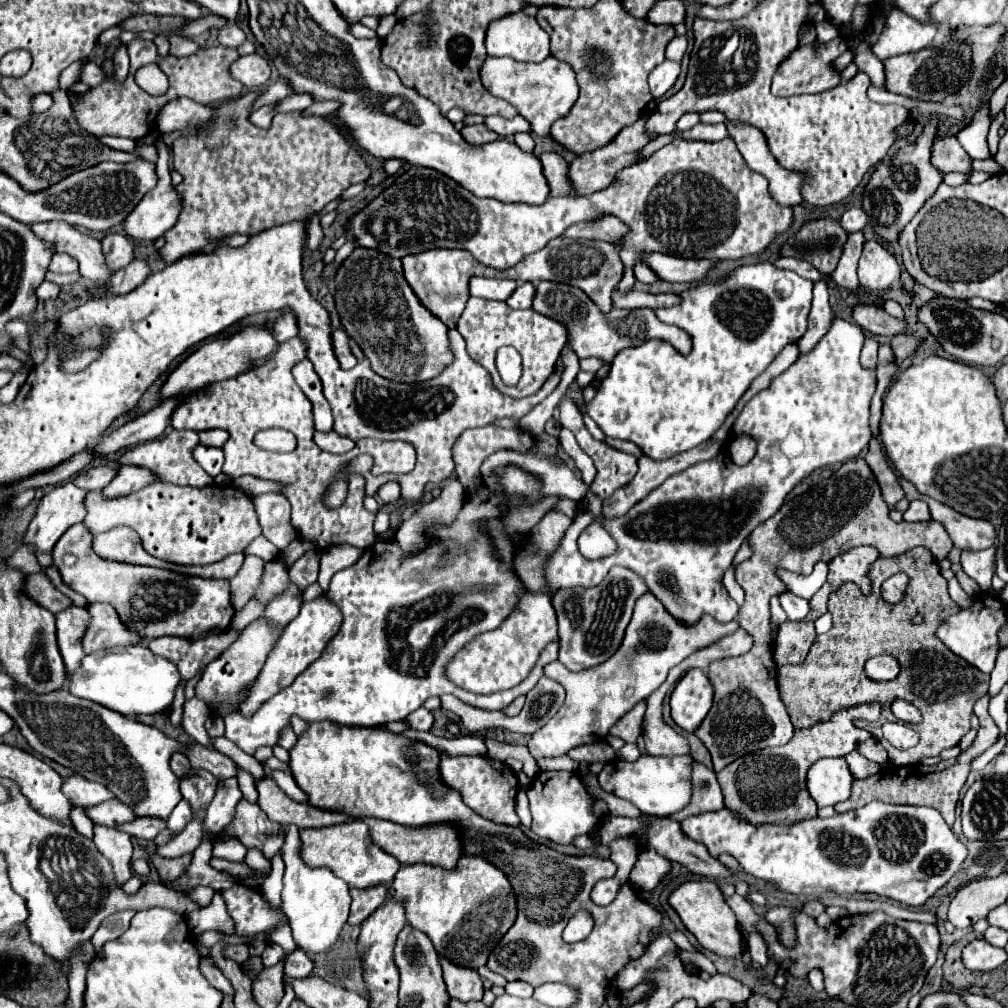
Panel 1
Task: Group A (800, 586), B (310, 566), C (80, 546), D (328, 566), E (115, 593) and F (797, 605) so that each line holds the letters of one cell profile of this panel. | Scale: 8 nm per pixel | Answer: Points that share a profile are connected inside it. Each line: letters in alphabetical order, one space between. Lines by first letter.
A
B
C E
D
F

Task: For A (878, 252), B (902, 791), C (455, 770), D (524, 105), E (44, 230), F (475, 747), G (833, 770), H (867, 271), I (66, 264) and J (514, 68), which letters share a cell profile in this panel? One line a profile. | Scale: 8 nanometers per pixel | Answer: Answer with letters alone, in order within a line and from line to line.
A H
B
C
D J
E
F
G
I

